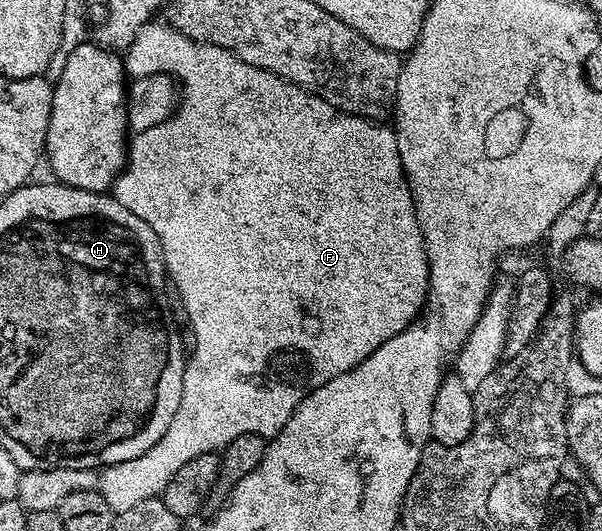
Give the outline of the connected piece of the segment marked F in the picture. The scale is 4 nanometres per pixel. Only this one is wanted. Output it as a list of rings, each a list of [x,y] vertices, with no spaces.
[[[151,20],[142,27],[140,34],[136,34],[129,48],[125,49],[124,67],[130,78],[151,76],[157,72],[173,76],[180,85],[180,103],[167,120],[160,122],[160,126],[133,133],[128,144],[126,167],[114,180],[112,195],[116,202],[120,202],[120,206],[124,206],[124,210],[132,210],[136,218],[144,218],[144,222],[156,230],[169,283],[173,291],[174,288],[178,291],[186,307],[186,316],[190,319],[190,328],[194,331],[194,353],[191,351],[186,361],[180,406],[176,406],[176,418],[172,418],[172,426],[164,430],[164,438],[160,438],[152,450],[140,454],[140,458],[108,464],[101,469],[97,491],[101,492],[104,502],[112,506],[115,514],[132,510],[132,506],[136,506],[136,502],[144,502],[144,498],[161,497],[164,486],[172,482],[180,466],[192,462],[192,458],[200,458],[200,454],[218,452],[240,434],[256,434],[267,438],[277,436],[288,418],[292,418],[296,406],[300,406],[302,399],[312,390],[324,386],[324,382],[332,382],[332,378],[340,378],[340,374],[364,362],[364,358],[368,358],[376,346],[388,342],[388,338],[400,334],[400,330],[414,323],[423,311],[426,294],[430,291],[428,258],[393,127],[386,125],[385,128],[385,123],[342,112],[314,93],[260,66],[244,62],[234,52],[220,46],[198,44],[180,34],[170,23],[162,21],[161,24],[160,20]]]

